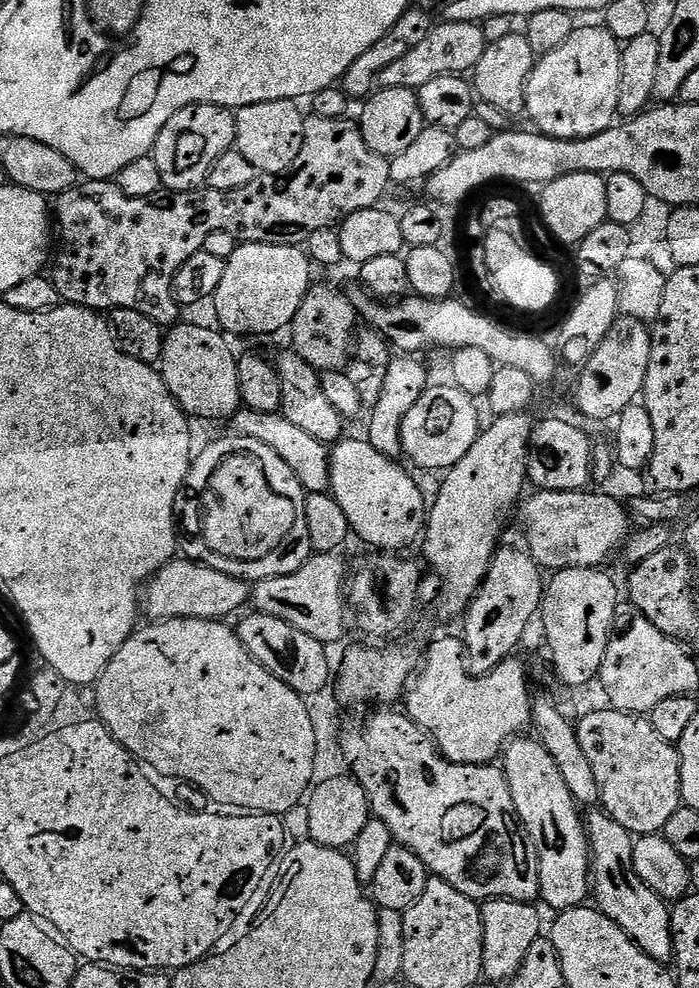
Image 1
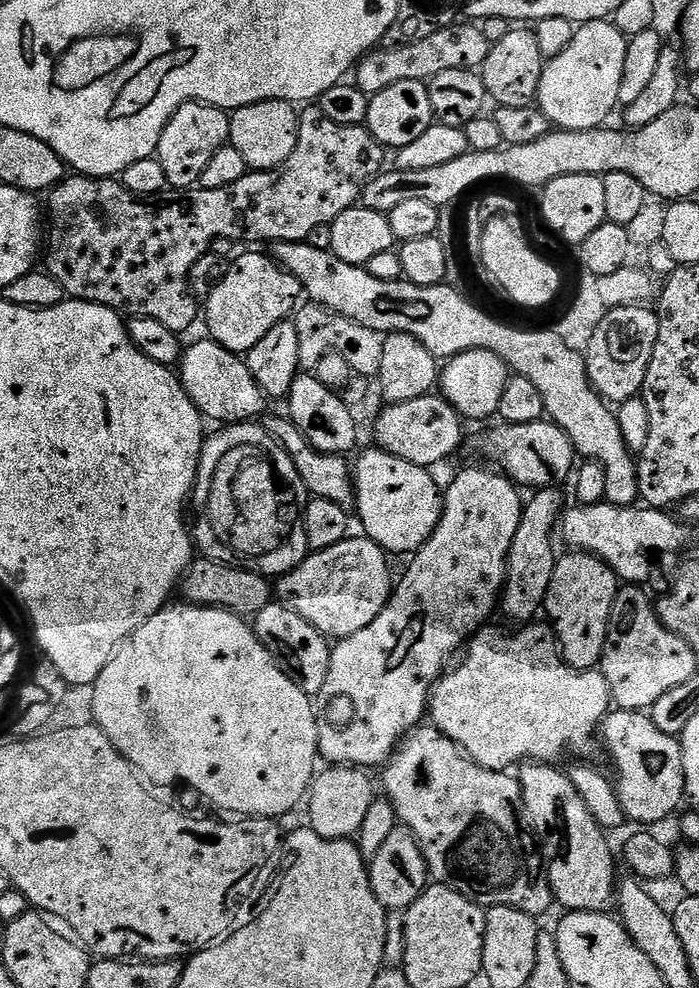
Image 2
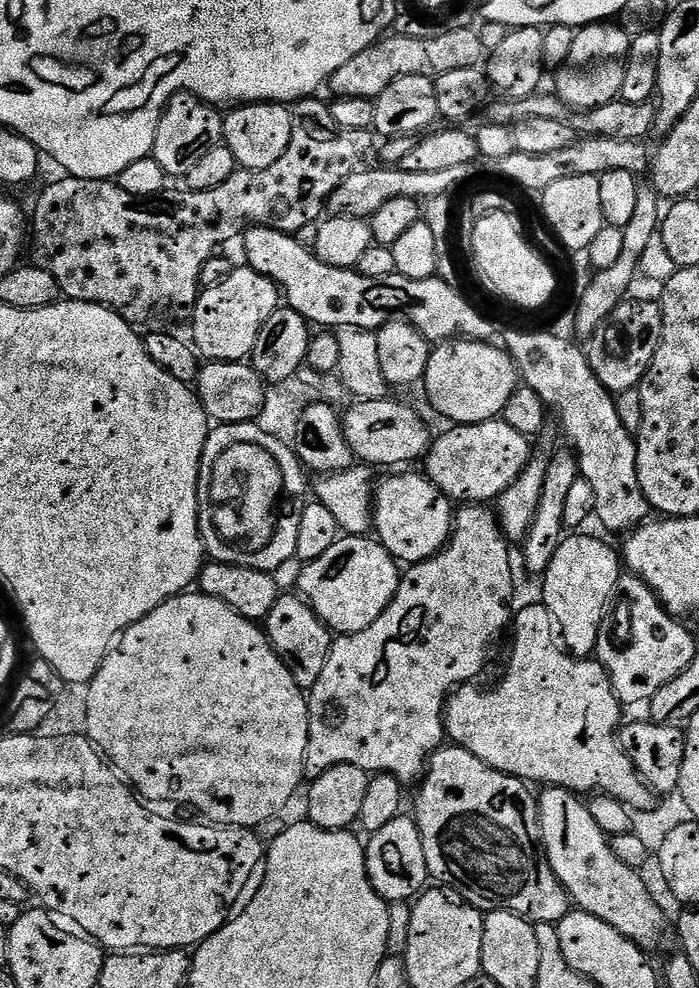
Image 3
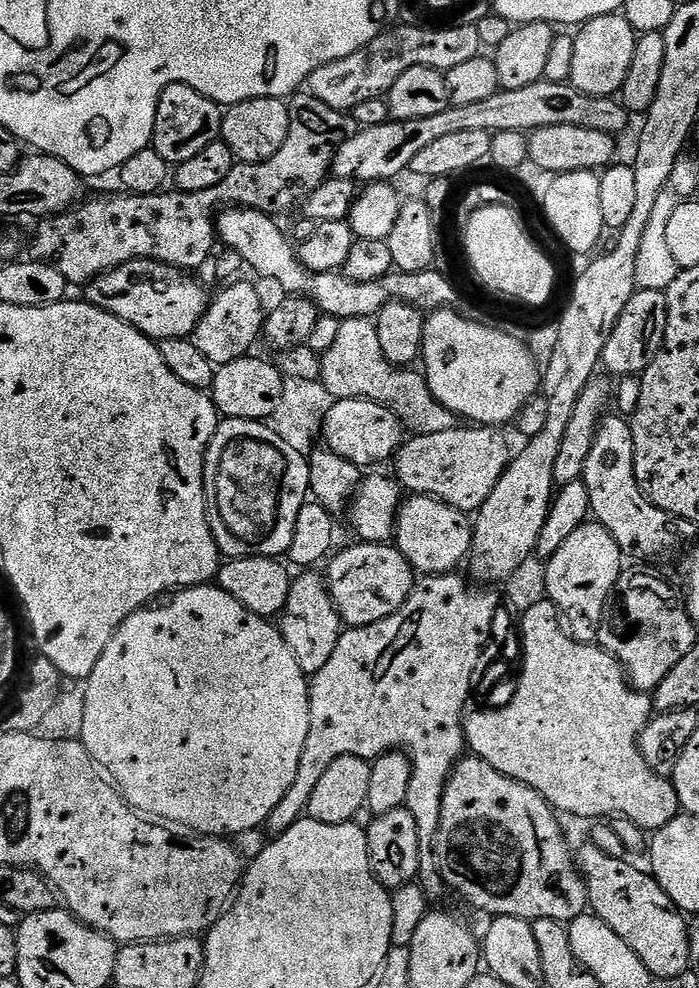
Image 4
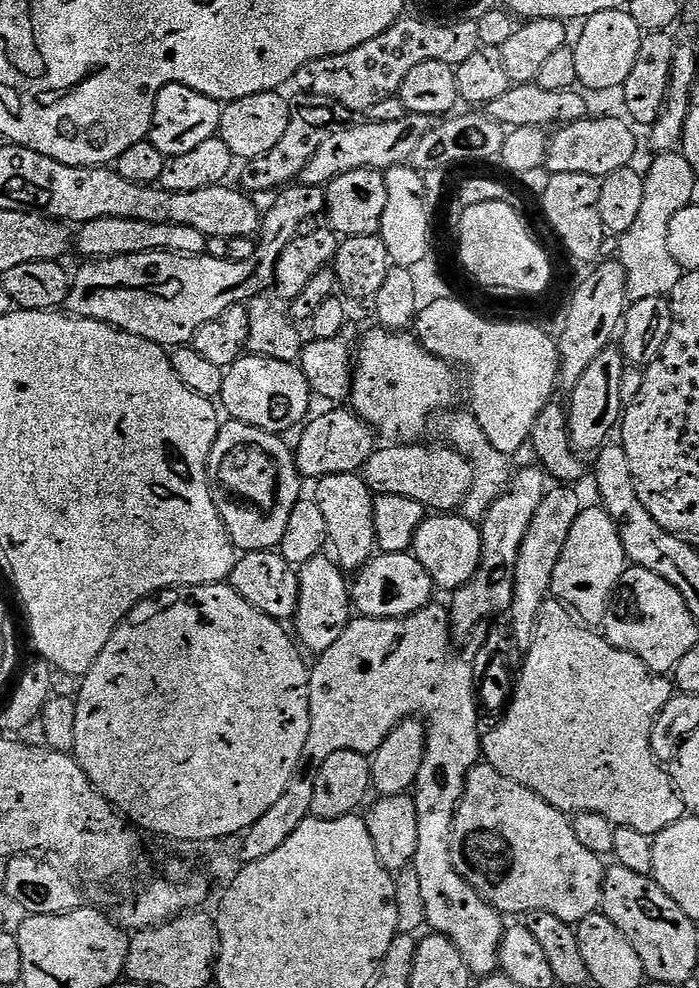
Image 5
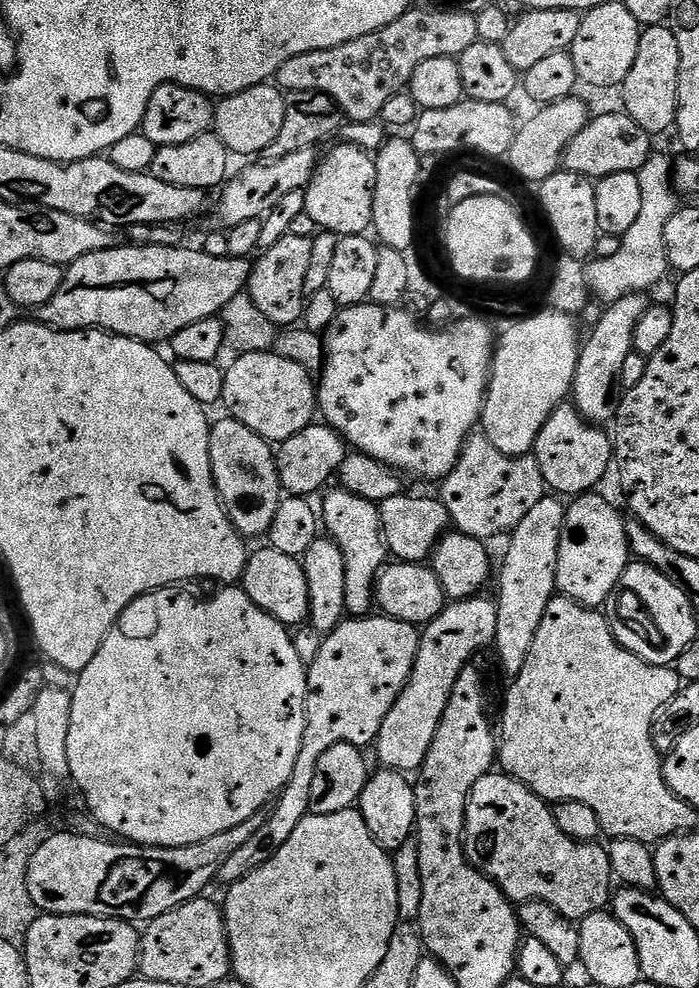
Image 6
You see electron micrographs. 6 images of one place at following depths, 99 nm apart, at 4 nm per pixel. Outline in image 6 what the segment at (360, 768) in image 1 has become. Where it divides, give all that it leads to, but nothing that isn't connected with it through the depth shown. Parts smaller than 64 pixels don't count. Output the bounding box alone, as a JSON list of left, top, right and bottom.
[464,770,614,922]

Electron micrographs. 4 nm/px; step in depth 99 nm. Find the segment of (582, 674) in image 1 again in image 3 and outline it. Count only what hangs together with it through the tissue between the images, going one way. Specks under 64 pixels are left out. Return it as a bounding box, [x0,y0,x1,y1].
[542,534,622,658]

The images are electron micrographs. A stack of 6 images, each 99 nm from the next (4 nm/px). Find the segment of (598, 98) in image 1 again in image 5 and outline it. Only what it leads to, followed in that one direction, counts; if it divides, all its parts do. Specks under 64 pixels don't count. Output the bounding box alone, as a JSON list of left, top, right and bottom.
[574,8,642,92]

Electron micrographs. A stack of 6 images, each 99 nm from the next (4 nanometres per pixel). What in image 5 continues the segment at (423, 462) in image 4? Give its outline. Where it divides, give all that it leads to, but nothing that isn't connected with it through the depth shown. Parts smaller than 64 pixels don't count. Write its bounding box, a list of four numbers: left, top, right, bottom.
[362,442,473,514]

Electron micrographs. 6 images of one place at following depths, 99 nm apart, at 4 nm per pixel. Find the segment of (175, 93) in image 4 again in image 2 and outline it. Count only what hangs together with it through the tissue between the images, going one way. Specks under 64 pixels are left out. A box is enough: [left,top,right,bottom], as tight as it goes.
[155,102,229,190]

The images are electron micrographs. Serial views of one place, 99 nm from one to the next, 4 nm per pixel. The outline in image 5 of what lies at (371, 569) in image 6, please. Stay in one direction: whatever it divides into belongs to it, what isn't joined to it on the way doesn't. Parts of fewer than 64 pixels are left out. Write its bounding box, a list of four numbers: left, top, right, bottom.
[314,472,377,573]

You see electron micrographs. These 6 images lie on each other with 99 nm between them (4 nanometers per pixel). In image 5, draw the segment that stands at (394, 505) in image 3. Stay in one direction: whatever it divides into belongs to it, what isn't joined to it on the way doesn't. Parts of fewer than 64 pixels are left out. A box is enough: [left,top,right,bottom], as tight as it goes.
[410,514,482,590]

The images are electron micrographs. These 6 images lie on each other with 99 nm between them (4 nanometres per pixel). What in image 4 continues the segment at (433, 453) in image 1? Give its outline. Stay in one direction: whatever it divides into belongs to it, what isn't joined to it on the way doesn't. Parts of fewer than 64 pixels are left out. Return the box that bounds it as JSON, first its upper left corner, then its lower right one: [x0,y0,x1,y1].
[322,398,406,470]

